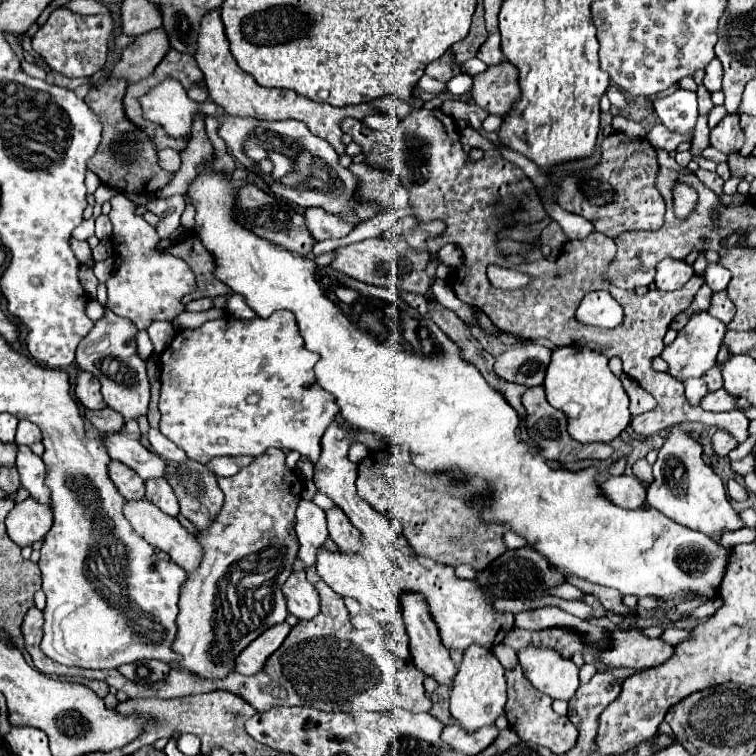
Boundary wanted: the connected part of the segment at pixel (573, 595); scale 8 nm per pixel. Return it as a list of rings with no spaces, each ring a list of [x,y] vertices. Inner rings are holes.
[[[562,583],[558,585],[554,591],[550,591],[550,595],[556,595],[560,599],[574,599],[574,601],[582,601],[586,597],[584,591],[580,591],[578,587],[570,585],[570,583]]]

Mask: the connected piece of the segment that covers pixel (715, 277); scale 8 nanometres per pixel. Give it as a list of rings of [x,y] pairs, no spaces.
[[[712,263],[712,265],[708,265],[708,269],[706,269],[706,273],[704,273],[704,279],[706,279],[706,285],[708,285],[714,293],[726,291],[726,287],[728,287],[728,283],[730,283],[730,271],[724,269],[724,267],[718,265],[718,263]]]

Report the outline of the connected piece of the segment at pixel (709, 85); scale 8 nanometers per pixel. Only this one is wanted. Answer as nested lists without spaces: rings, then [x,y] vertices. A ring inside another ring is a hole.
[[[714,57],[708,65],[706,65],[706,75],[704,75],[704,87],[708,91],[720,91],[722,87],[722,77],[724,77],[724,69],[722,69],[722,63]]]

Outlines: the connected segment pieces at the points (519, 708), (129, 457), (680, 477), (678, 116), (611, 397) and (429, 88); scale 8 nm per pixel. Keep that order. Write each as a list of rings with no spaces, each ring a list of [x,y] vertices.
[[[520,665],[506,671],[508,681],[508,703],[506,703],[506,719],[510,723],[510,729],[518,733],[520,739],[548,747],[552,753],[568,753],[578,739],[576,727],[570,723],[568,717],[560,717],[552,711],[552,699],[546,699],[538,689],[532,687],[532,683],[524,677]]]
[[[114,431],[100,437],[110,459],[116,459],[130,469],[134,469],[142,479],[164,477],[166,475],[166,461],[162,461],[156,453],[148,451],[140,441],[130,439],[128,435]]]
[[[672,425],[654,463],[654,481],[648,485],[648,505],[662,511],[676,523],[706,535],[720,535],[722,529],[736,531],[742,527],[742,521],[728,503],[722,479],[702,461],[702,453],[702,445],[690,431],[682,425]]]
[[[678,89],[674,95],[658,99],[654,103],[654,111],[662,119],[662,123],[678,133],[692,131],[696,125],[698,105],[696,105],[696,93]]]
[[[556,347],[544,379],[546,399],[566,415],[570,435],[580,443],[610,443],[630,423],[628,395],[622,381],[608,369],[608,359],[586,347]]]
[[[422,75],[420,81],[416,83],[416,89],[426,91],[426,93],[446,93],[446,85],[438,83],[436,79],[430,79],[428,75]]]

